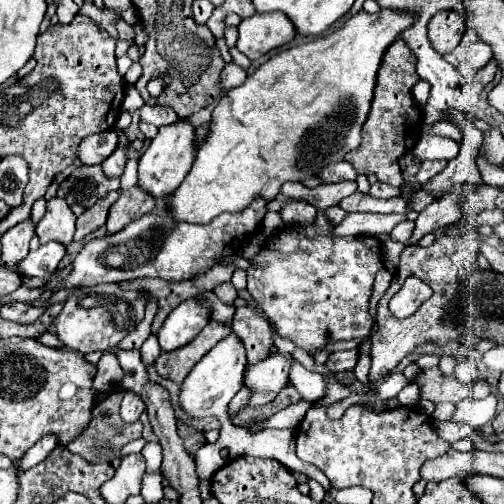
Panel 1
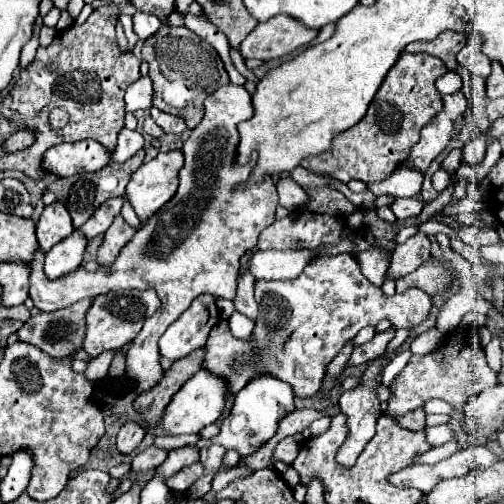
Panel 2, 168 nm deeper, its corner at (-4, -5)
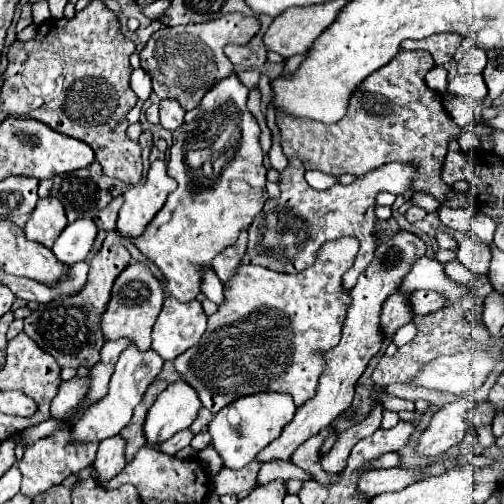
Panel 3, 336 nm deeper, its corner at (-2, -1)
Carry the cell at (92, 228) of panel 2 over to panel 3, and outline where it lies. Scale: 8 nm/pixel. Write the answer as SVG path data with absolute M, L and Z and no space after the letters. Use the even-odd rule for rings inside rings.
M116 197L116 199L106 207L106 209L102 209L102 211L94 217L98 229L112 231L112 229L116 227L116 219L118 219L118 211L120 211L122 203L124 203L124 197Z

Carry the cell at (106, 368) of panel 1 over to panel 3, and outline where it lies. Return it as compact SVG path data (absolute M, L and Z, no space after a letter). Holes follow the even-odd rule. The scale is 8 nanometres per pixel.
M118 339L118 341L106 341L102 347L102 361L104 363L116 363L120 353L130 345L130 339Z

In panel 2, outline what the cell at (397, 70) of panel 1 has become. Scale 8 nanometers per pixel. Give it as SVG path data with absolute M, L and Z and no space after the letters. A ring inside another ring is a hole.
M402 53L396 65L388 71L382 87L378 89L366 117L346 133L336 135L332 149L308 157L302 167L314 173L330 173L342 183L360 179L364 183L380 183L396 171L406 159L410 149L418 143L422 127L442 109L442 97L436 93L434 81L446 73L446 65L428 53Z

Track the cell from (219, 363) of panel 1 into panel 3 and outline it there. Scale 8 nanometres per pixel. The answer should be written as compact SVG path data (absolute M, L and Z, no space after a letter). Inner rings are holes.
M186 381L168 385L146 413L146 421L142 425L146 443L158 445L170 439L174 433L190 427L200 407L202 403L198 393L194 393Z

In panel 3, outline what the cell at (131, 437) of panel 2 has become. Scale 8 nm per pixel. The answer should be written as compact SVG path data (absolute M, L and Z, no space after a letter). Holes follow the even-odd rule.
M120 435L110 437L98 445L98 453L94 459L94 469L98 471L98 485L104 485L106 481L114 479L124 469L124 465L124 439Z

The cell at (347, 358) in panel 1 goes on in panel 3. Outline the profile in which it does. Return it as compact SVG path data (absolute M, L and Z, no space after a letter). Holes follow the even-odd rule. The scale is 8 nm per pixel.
M394 293L386 299L382 307L382 331L386 337L392 337L394 331L406 323L410 323L410 293Z

